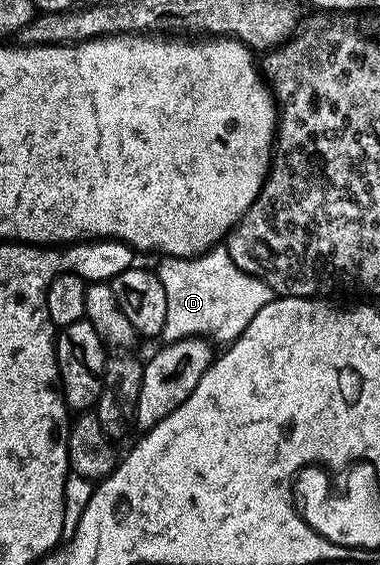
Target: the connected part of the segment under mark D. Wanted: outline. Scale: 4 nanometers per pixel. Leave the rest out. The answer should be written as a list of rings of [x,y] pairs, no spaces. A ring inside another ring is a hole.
[[[214,247],[197,257],[162,256],[158,261],[155,272],[167,294],[167,323],[163,323],[161,337],[169,343],[198,335],[232,343],[247,323],[275,299],[272,287],[262,277],[240,269],[225,247]]]

